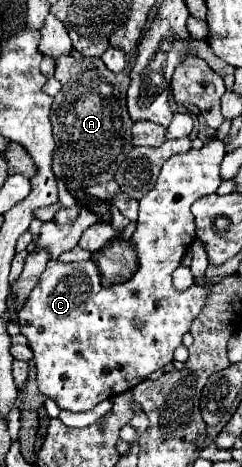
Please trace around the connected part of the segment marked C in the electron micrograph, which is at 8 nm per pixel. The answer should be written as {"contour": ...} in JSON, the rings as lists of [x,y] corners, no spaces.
{"contour":[[[211,140],[199,150],[189,150],[185,154],[175,154],[169,158],[159,174],[153,190],[149,190],[139,200],[139,220],[130,242],[137,250],[137,272],[127,282],[117,282],[111,286],[101,284],[101,272],[93,260],[63,264],[59,260],[49,260],[45,272],[41,274],[31,296],[19,312],[21,334],[27,336],[29,346],[35,354],[37,384],[39,390],[57,400],[59,408],[71,412],[85,412],[115,394],[131,390],[151,372],[163,368],[173,360],[173,350],[181,344],[185,332],[193,318],[201,312],[205,296],[209,290],[203,286],[191,286],[185,292],[177,292],[171,284],[173,270],[181,264],[183,254],[195,236],[195,218],[191,214],[191,204],[211,194],[219,188],[221,176],[217,174],[219,164],[225,156],[225,144],[221,140]]]}

